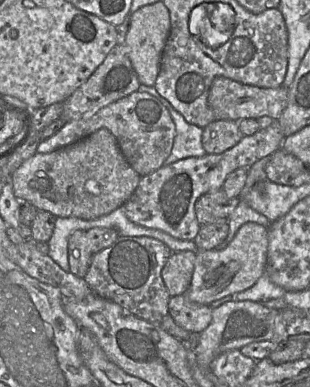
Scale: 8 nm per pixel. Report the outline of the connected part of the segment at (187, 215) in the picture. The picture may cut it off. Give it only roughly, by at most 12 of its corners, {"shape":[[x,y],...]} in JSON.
{"shape":[[277,121],[221,154],[140,178],[123,204],[133,223],[193,241],[195,203],[282,147]]}

